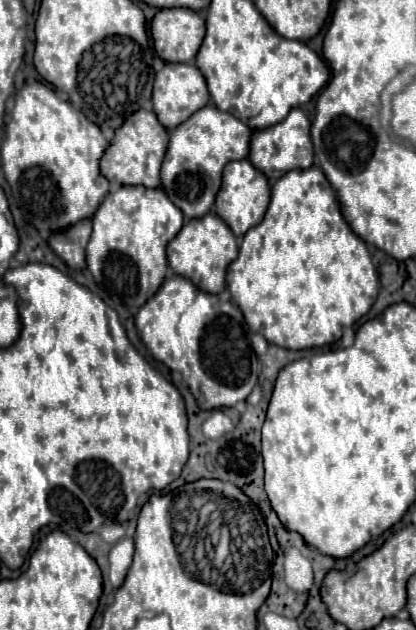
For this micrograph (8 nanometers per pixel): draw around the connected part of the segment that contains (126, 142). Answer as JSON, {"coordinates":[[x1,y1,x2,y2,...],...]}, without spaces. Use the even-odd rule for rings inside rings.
{"coordinates":[[141,109,131,117,127,117,125,125,115,131,115,139,101,161,101,171,109,179,111,191,117,191,119,187,125,187,125,185,143,185,149,189,161,187,159,171,161,171,167,145,169,145,169,133,159,123,153,111]]}

